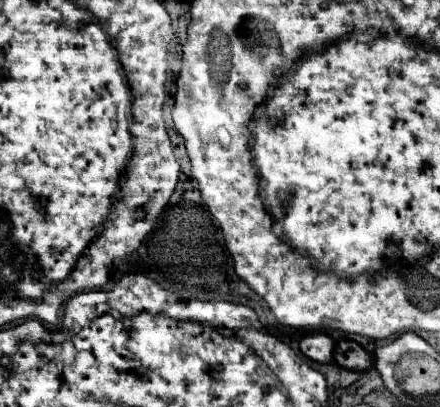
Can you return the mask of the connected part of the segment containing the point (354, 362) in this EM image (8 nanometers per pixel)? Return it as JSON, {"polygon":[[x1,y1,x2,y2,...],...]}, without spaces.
{"polygon":[[341,340,335,346,335,360,339,366,355,370,355,372,365,372,373,366,373,356,363,350,357,342,353,340]]}

